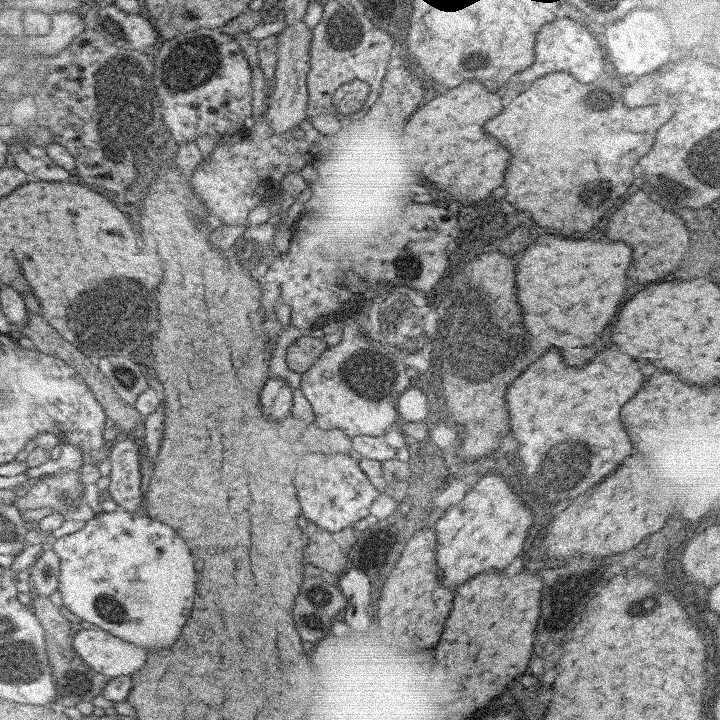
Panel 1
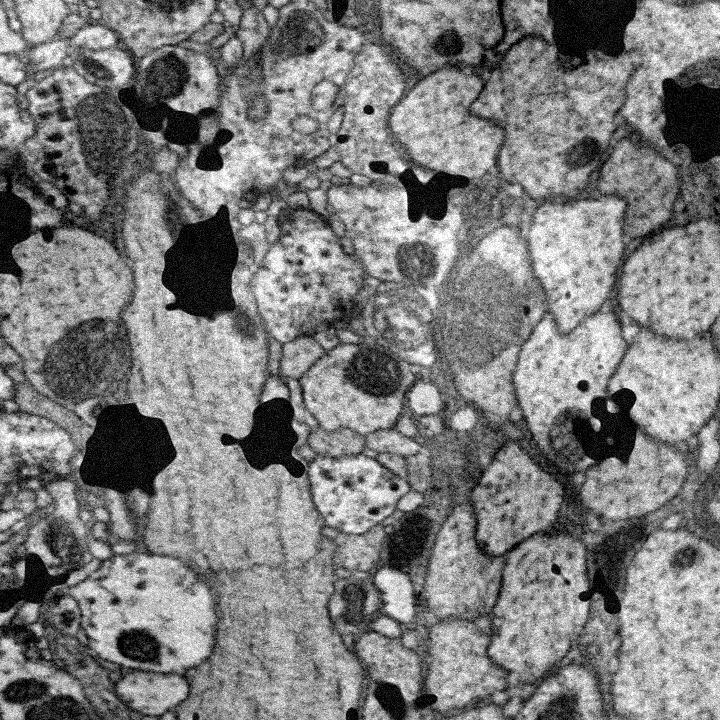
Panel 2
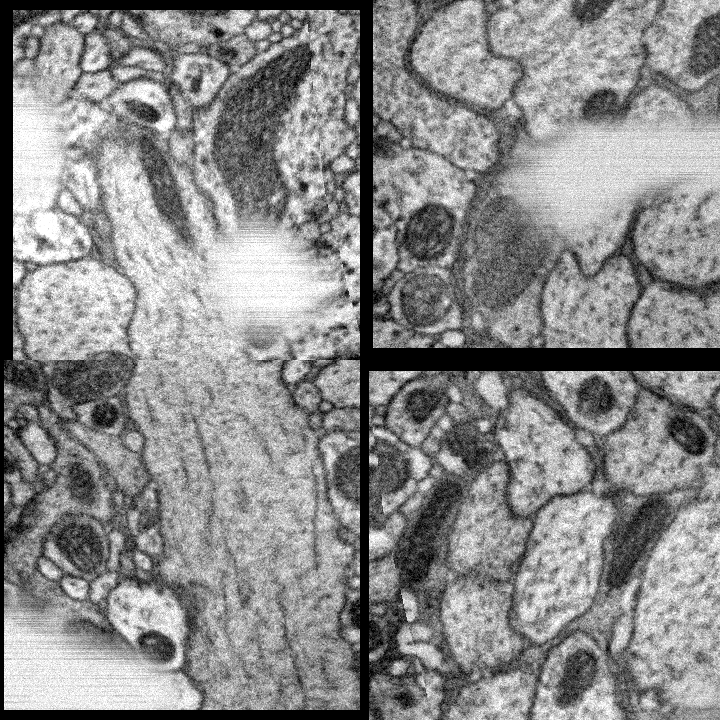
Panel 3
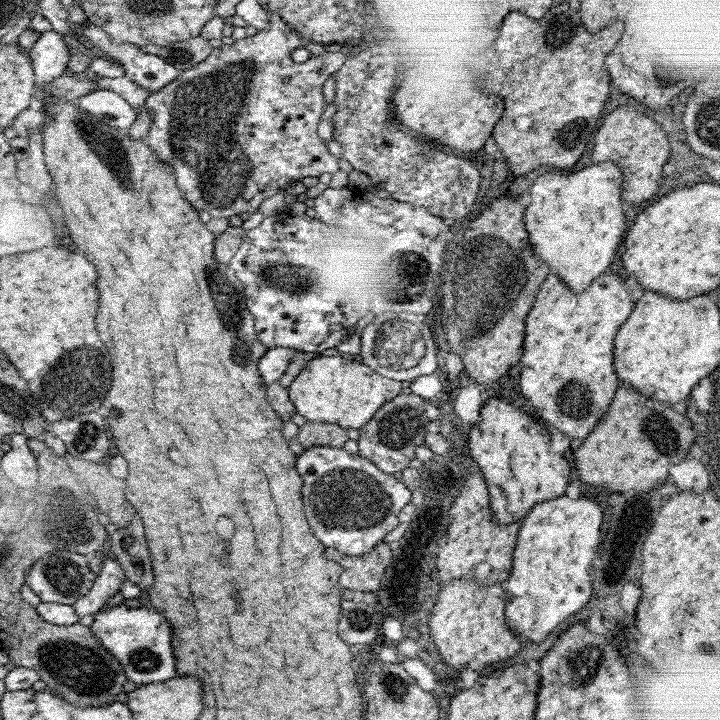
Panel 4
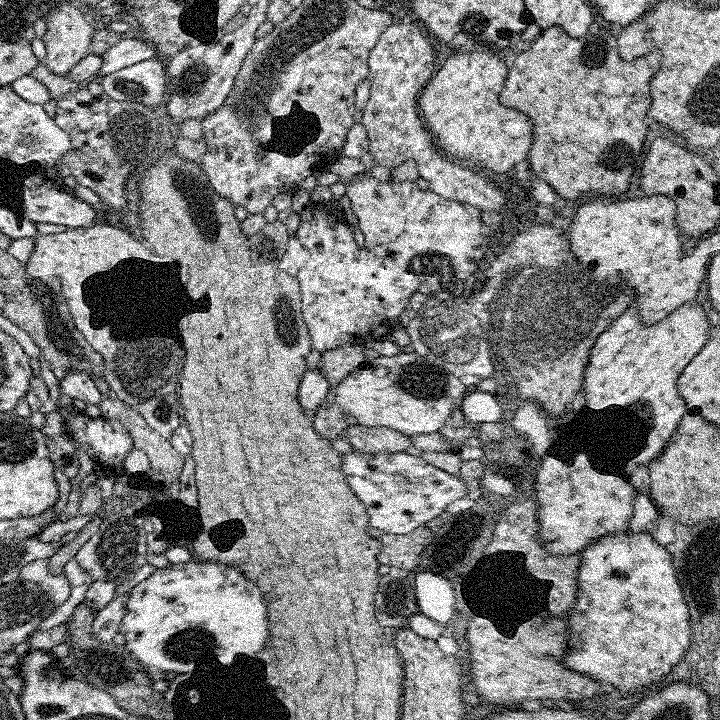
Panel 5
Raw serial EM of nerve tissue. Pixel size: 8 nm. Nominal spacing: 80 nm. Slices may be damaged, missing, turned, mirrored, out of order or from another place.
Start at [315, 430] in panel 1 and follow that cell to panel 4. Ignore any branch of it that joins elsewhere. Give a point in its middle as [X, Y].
[312, 434]

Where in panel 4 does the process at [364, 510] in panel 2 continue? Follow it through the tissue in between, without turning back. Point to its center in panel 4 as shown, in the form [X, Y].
[350, 505]

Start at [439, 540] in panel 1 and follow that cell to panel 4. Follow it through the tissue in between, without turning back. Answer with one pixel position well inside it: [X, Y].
[511, 449]

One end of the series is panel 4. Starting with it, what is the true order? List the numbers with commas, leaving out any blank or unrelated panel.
4, 3, 5, 2, 1

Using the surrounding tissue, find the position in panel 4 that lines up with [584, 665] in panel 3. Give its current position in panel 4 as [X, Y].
[585, 666]

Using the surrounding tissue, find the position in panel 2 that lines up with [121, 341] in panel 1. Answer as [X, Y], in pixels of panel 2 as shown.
[99, 381]

